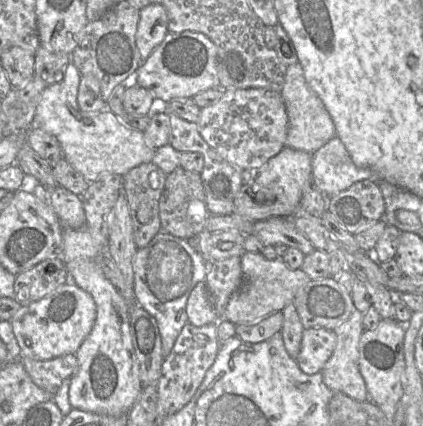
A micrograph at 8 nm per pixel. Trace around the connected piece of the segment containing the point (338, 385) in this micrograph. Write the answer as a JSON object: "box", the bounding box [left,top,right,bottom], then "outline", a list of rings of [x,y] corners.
{"box":[321,310,369,401],"outline":[[[355,310],[333,330],[336,346],[321,372],[324,383],[334,392],[367,401],[369,394],[359,369],[359,341],[365,330],[362,318],[363,313]]]}

